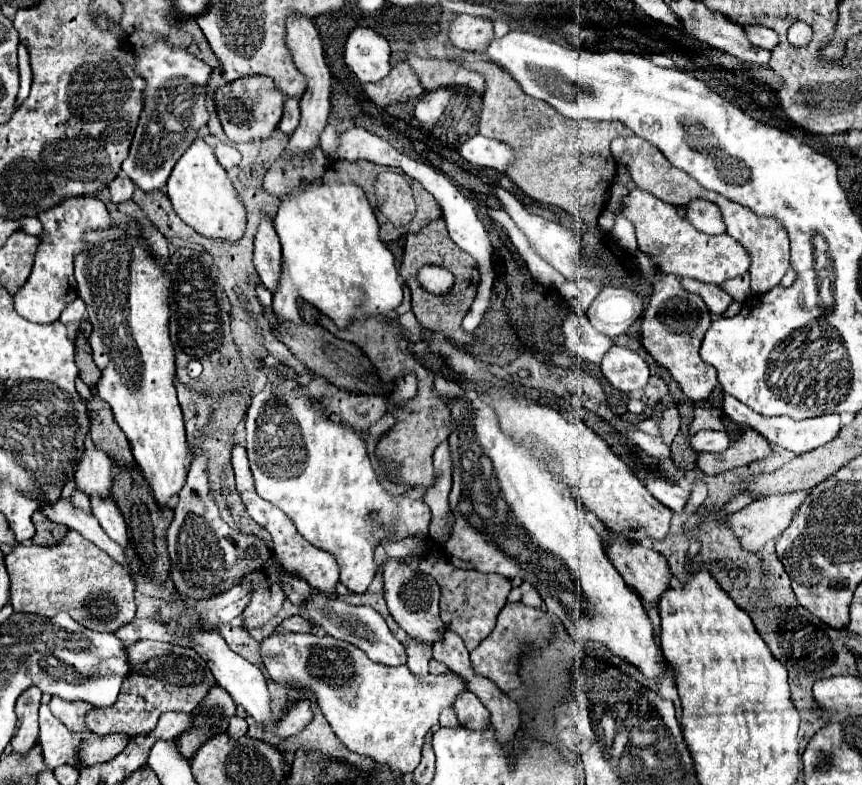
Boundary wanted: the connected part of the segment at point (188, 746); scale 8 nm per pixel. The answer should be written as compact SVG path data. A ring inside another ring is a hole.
M213 685L205 699L195 707L191 725L179 737L175 737L179 753L191 761L203 743L227 731L229 719L235 715L235 711L235 701L229 697L229 693L225 693L223 687Z

